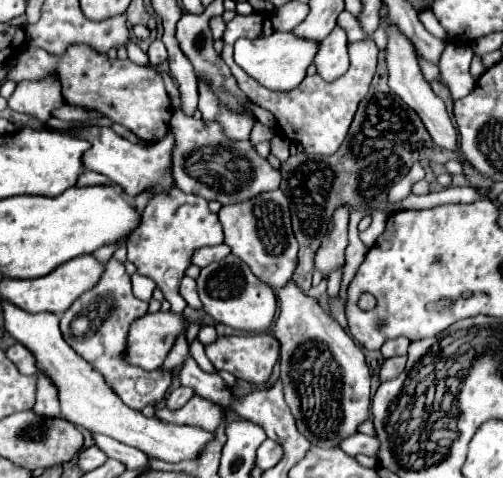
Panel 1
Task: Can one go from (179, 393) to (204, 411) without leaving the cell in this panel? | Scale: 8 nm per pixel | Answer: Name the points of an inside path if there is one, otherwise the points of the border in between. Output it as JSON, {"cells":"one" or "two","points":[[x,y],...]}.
{"cells":"two","points":[[166,407],[167,409],[178,411],[180,408],[183,408],[195,395]]}

